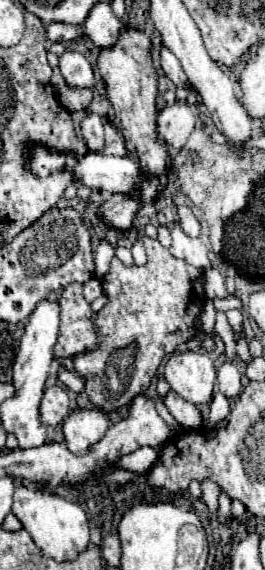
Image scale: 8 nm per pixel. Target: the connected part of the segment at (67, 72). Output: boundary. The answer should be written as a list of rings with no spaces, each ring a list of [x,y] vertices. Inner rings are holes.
[[[66,51],[60,57],[60,71],[64,81],[74,89],[94,89],[96,85],[90,61],[76,51]]]

